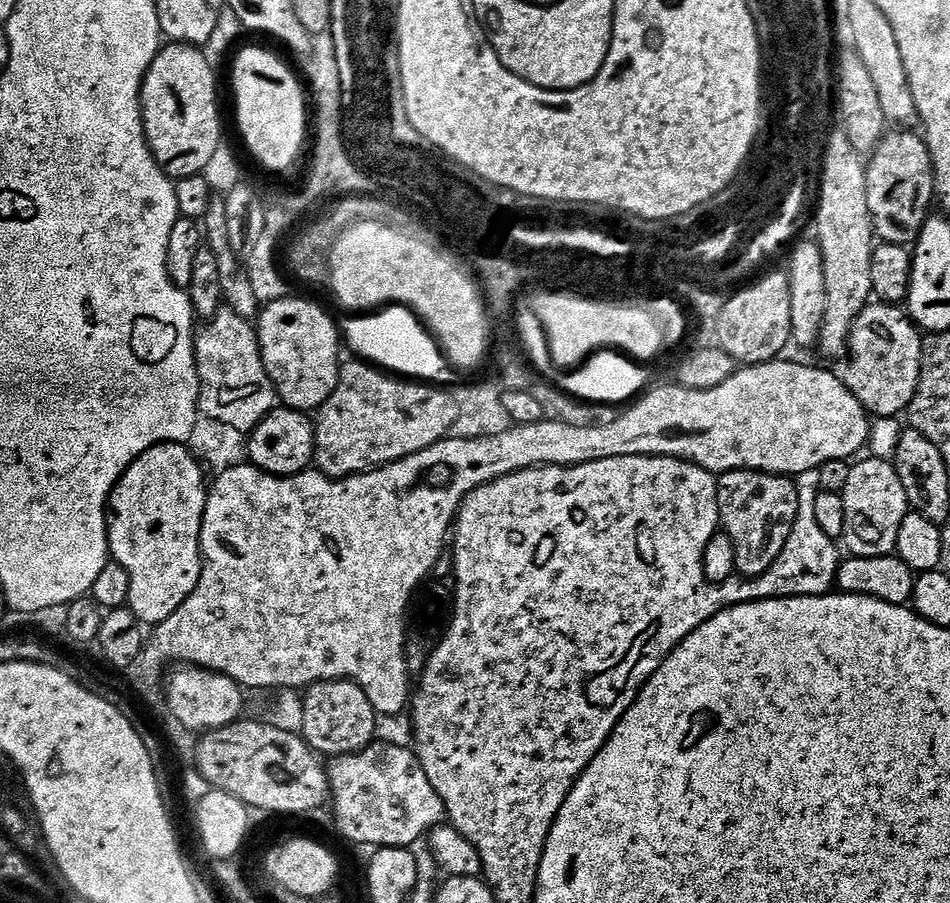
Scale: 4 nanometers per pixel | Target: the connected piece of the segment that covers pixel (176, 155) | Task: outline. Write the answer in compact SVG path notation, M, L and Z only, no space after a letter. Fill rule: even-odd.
M168 44L157 53L152 68L144 76L144 90L141 100L141 116L144 119L144 131L149 140L149 147L167 175L176 180L203 173L208 162L210 162L210 158L214 156L214 152L222 143L218 110L212 102L212 92L210 90L214 86L212 68L204 55L194 55L188 52L191 51L185 51L181 45ZM169 74L173 77L173 82L176 83L172 88L173 92L180 93L180 108L176 95L172 94L168 98Z

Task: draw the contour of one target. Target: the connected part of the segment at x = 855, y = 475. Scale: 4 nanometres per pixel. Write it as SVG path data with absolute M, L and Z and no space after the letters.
M860 460L852 464L844 500L844 544L852 556L890 556L897 551L899 530L910 513L908 495L896 473L895 463Z

